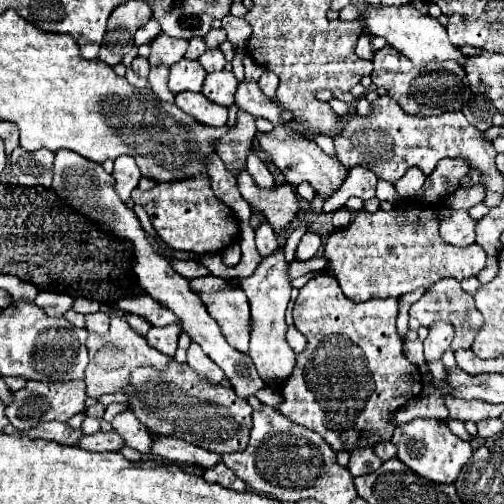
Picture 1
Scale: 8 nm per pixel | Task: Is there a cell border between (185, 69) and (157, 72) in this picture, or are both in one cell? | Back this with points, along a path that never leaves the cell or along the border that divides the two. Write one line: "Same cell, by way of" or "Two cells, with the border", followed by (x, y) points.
Two cells, with the border (169, 67), (169, 78), (167, 85), (168, 88), (175, 95)

